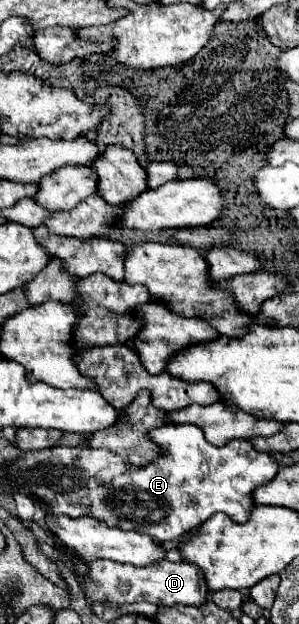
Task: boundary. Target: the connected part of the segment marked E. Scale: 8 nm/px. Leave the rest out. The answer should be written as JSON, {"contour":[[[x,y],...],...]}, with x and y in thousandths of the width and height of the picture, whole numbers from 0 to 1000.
{"contour":[[[555,681],[508,688],[502,704],[562,726],[528,739],[401,761],[408,774],[301,787],[301,829],[348,835],[368,845],[448,848],[535,867],[575,867],[669,838],[709,822],[756,822],[769,832],[816,838],[843,809],[843,784],[890,777],[936,752],[910,729],[856,723],[823,704],[763,707],[749,716],[716,716],[689,707],[682,691],[656,681]]]}

